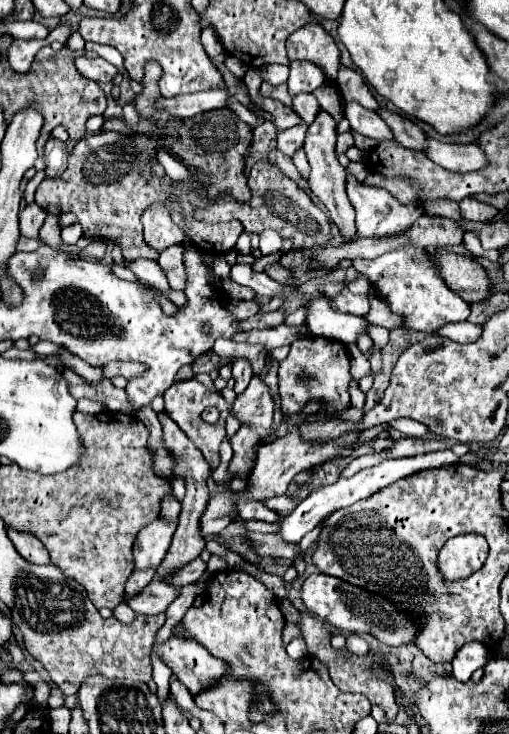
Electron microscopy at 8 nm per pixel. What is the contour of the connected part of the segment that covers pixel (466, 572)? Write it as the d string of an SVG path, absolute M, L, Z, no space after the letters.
M456 535L448 539L446 545L440 549L438 569L446 581L456 581L470 577L476 569L484 565L486 557L488 543L482 535Z

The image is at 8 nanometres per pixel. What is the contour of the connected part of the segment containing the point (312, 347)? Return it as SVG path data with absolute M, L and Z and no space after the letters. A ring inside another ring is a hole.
M318 336L294 341L290 345L288 357L284 361L280 361L278 379L280 379L280 399L282 399L284 417L300 413L300 409L310 399L324 399L326 411L322 411L322 413L334 413L334 411L350 407L350 395L348 395L348 385L352 381L350 355L348 355L346 345L340 343L340 341ZM300 371L312 375L312 379L306 381L306 383L296 381L296 375Z

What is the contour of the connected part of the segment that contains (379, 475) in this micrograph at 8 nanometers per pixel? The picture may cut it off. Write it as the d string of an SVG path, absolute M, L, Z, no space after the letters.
M450 449L448 451L436 451L436 453L424 453L424 455L414 455L414 457L400 457L400 459L386 459L374 467L362 469L360 473L356 473L350 479L338 479L334 485L328 487L320 487L316 491L312 491L304 501L300 501L300 505L286 517L280 517L276 511L264 507L262 503L256 503L252 499L248 499L244 493L240 495L240 519L244 517L256 517L262 521L270 521L270 523L278 523L280 525L280 533L284 535L286 541L290 543L300 543L300 539L310 533L314 527L318 527L322 523L322 519L326 519L332 511L336 509L344 509L360 499L366 499L368 495L374 495L376 491L388 487L390 483L404 479L406 475L414 475L416 471L426 471L426 469L434 469L434 467L448 467L448 465L456 465L460 463L460 457L454 455Z

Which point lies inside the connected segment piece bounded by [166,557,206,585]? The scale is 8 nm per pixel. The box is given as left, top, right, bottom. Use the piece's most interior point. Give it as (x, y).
(193, 571)

